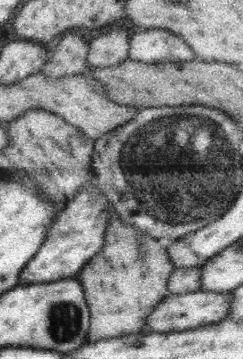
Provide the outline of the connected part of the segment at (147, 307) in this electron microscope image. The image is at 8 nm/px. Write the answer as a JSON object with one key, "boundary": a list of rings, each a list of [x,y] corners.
{"boundary":[[[110,212],[110,221],[106,224],[105,239],[102,250],[86,262],[86,265],[77,273],[76,277],[84,289],[84,299],[90,313],[88,342],[96,342],[108,337],[120,337],[134,332],[144,333],[144,319],[162,302],[168,291],[168,278],[175,270],[168,255],[171,238],[154,238],[136,228],[122,222],[118,215]]]}

